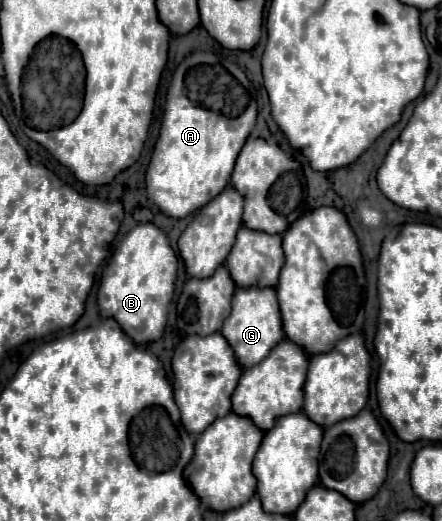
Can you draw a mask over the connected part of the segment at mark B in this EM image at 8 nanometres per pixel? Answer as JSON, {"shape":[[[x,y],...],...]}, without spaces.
{"shape":[[[152,223],[134,227],[116,247],[102,271],[98,289],[98,309],[102,317],[114,317],[136,345],[148,345],[162,337],[168,303],[174,295],[178,259],[166,235]]]}

